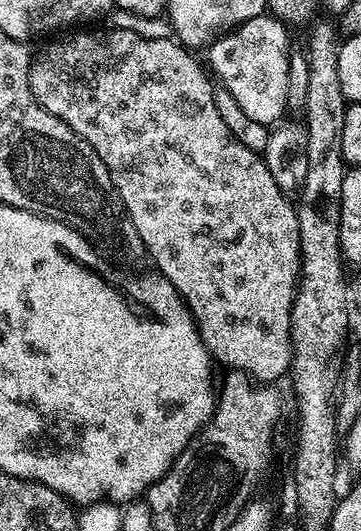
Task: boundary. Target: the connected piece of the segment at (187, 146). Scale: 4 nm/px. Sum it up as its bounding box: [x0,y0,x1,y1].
[31,27,302,383]

